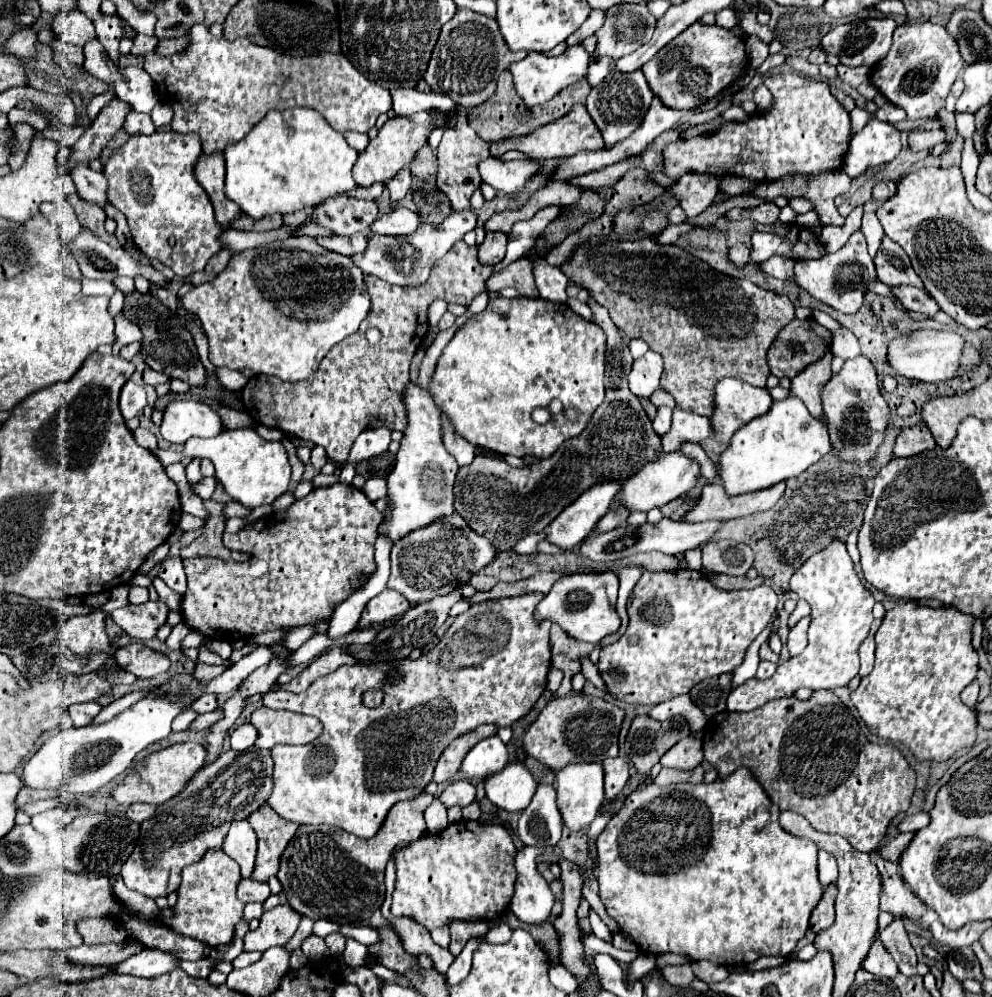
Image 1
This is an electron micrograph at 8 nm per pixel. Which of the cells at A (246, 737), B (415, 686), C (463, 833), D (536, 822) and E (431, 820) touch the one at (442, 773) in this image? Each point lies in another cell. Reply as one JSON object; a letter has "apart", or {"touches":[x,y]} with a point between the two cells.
{"A":"apart","B":{"touches":[454,739]},"C":"apart","D":"apart","E":"apart"}

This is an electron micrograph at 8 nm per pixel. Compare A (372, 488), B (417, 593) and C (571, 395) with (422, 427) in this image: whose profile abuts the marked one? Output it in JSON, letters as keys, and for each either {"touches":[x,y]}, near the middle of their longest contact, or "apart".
{"A":{"touches":[386,487]},"B":{"touches":[423,527]},"C":{"touches":[434,401]}}

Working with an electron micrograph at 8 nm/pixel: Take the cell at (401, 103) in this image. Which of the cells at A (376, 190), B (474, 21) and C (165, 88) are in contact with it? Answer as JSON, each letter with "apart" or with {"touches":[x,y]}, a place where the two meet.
{"A":"apart","B":{"touches":[446,95]},"C":{"touches":[391,98]}}

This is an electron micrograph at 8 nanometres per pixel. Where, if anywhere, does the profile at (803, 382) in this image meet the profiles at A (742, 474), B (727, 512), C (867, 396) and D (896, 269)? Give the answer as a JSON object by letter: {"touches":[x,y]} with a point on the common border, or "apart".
{"A":{"touches":[805,406]},"B":"apart","C":{"touches":[821,396]},"D":"apart"}

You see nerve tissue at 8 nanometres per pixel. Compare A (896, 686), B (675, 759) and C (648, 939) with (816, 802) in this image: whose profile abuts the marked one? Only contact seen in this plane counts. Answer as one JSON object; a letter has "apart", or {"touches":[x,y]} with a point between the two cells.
{"A":{"touches":[889,742]},"B":{"touches":[702,748]},"C":{"touches":[756,781]}}

